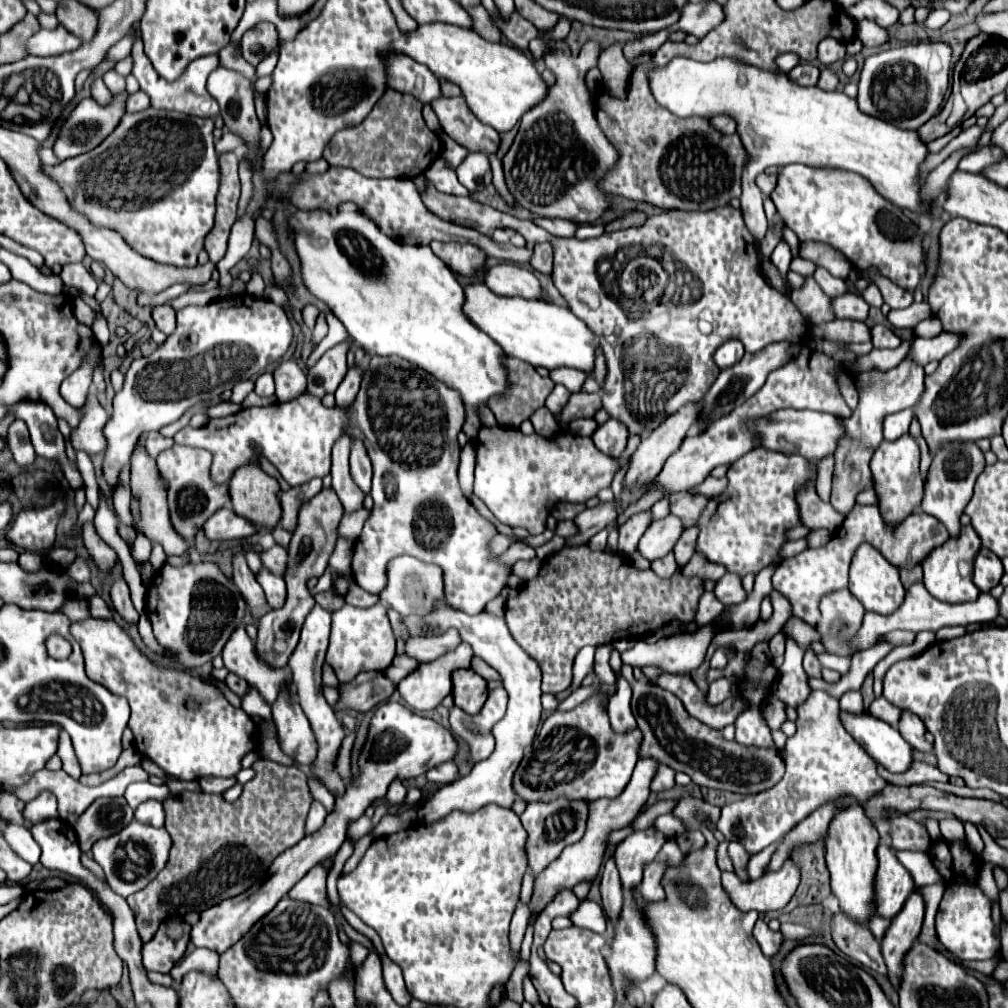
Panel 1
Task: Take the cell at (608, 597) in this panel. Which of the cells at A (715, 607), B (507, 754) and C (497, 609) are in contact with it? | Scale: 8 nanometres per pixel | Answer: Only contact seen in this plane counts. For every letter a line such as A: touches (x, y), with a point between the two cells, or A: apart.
A: touches (697, 607)
B: touches (526, 653)
C: touches (505, 608)

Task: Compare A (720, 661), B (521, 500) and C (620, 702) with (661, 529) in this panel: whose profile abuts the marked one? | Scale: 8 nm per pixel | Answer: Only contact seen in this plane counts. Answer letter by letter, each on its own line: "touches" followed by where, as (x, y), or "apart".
A: apart
B: apart
C: apart

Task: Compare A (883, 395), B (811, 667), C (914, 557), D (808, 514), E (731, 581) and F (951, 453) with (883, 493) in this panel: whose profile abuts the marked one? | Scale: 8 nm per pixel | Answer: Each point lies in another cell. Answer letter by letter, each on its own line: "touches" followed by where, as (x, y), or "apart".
A: touches (869, 463)
B: apart
C: touches (893, 525)
D: apart
E: apart
F: touches (919, 468)

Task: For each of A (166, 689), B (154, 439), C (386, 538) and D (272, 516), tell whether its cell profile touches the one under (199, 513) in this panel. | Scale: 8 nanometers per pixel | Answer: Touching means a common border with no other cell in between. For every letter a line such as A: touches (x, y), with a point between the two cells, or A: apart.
A: apart
B: touches (164, 450)
C: touches (211, 461)
D: touches (229, 493)

